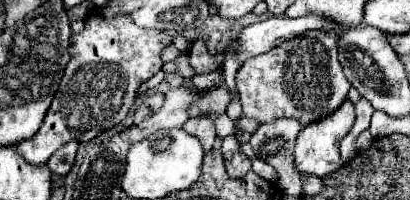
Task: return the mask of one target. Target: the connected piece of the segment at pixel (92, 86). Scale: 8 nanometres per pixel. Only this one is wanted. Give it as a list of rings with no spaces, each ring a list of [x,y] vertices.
[[[88,17],[84,21],[84,31],[82,33],[72,33],[70,37],[70,63],[64,71],[64,77],[60,81],[58,93],[54,95],[54,101],[40,125],[40,131],[32,137],[32,141],[22,141],[22,145],[16,145],[16,151],[32,165],[42,165],[46,163],[52,153],[62,147],[64,143],[76,139],[76,141],[90,141],[94,139],[98,133],[118,125],[128,113],[130,107],[136,99],[136,91],[140,87],[140,83],[144,83],[146,79],[150,79],[152,75],[156,75],[162,69],[162,59],[160,59],[160,51],[172,43],[174,33],[164,33],[158,29],[140,29],[132,23],[132,19],[128,17],[112,17],[112,19],[104,19],[104,17]]]

